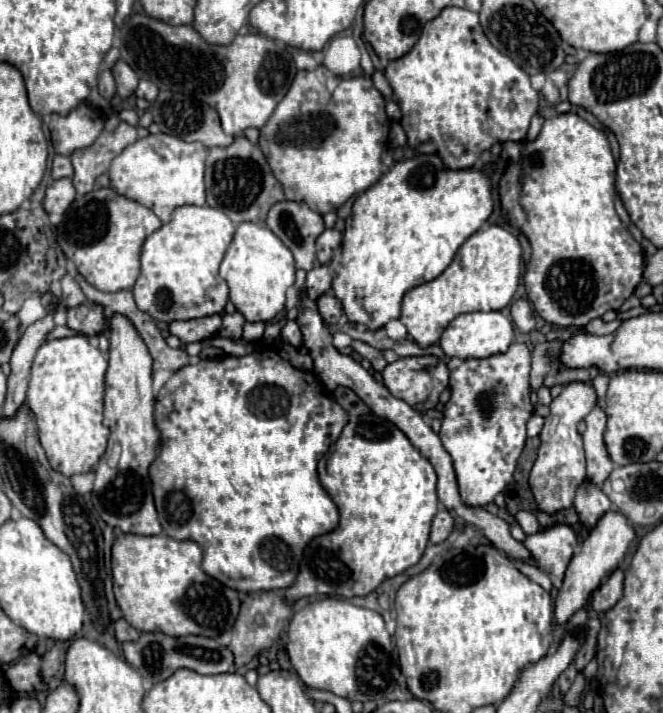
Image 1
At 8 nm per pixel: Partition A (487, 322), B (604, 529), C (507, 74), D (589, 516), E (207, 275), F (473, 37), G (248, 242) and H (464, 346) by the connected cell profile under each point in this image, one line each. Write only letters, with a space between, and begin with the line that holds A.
A H
B
C F
D
E
G

